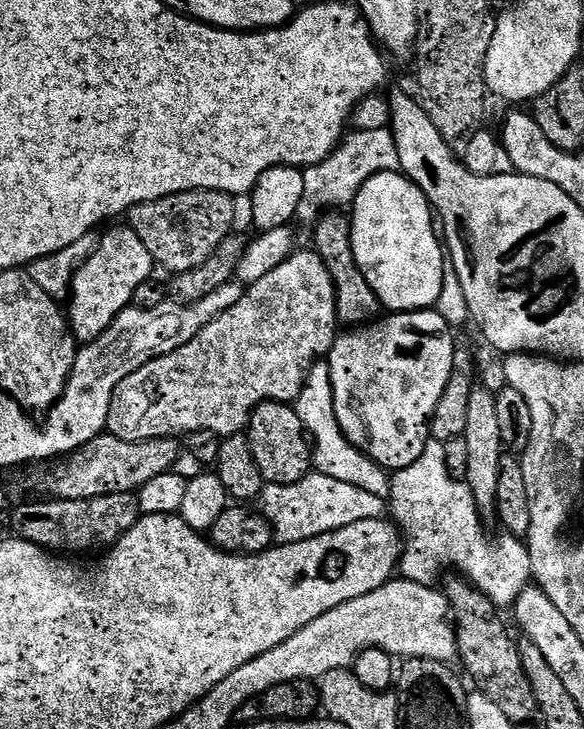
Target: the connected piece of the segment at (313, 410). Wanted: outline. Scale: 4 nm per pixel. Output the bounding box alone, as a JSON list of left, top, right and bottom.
[258,362,533,609]

